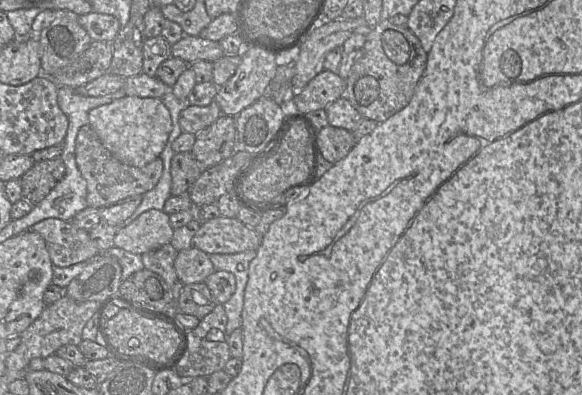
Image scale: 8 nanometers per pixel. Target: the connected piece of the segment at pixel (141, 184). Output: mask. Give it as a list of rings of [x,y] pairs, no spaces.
[[[89,124],[83,125],[77,133],[75,158],[77,167],[87,182],[87,205],[94,208],[103,208],[145,194],[156,186],[163,172],[163,162],[160,157],[143,167],[120,162],[103,146]]]

